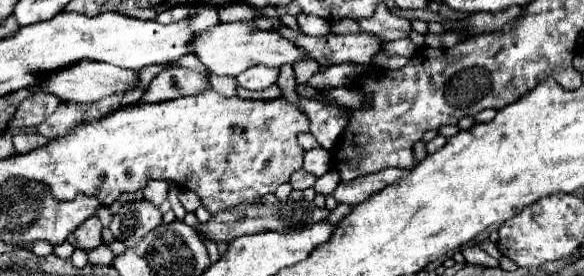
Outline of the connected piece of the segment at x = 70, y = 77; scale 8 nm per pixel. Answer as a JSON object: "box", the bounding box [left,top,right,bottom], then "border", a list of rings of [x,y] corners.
{"box":[38,62,140,102],"border":[[[80,62],[80,66],[72,66],[72,70],[64,70],[64,74],[56,74],[52,82],[44,82],[44,86],[38,86],[40,90],[52,92],[54,96],[62,98],[64,102],[98,102],[100,98],[124,94],[126,90],[136,90],[140,86],[140,74],[136,70],[126,70],[118,66],[104,66],[100,62]]]}

